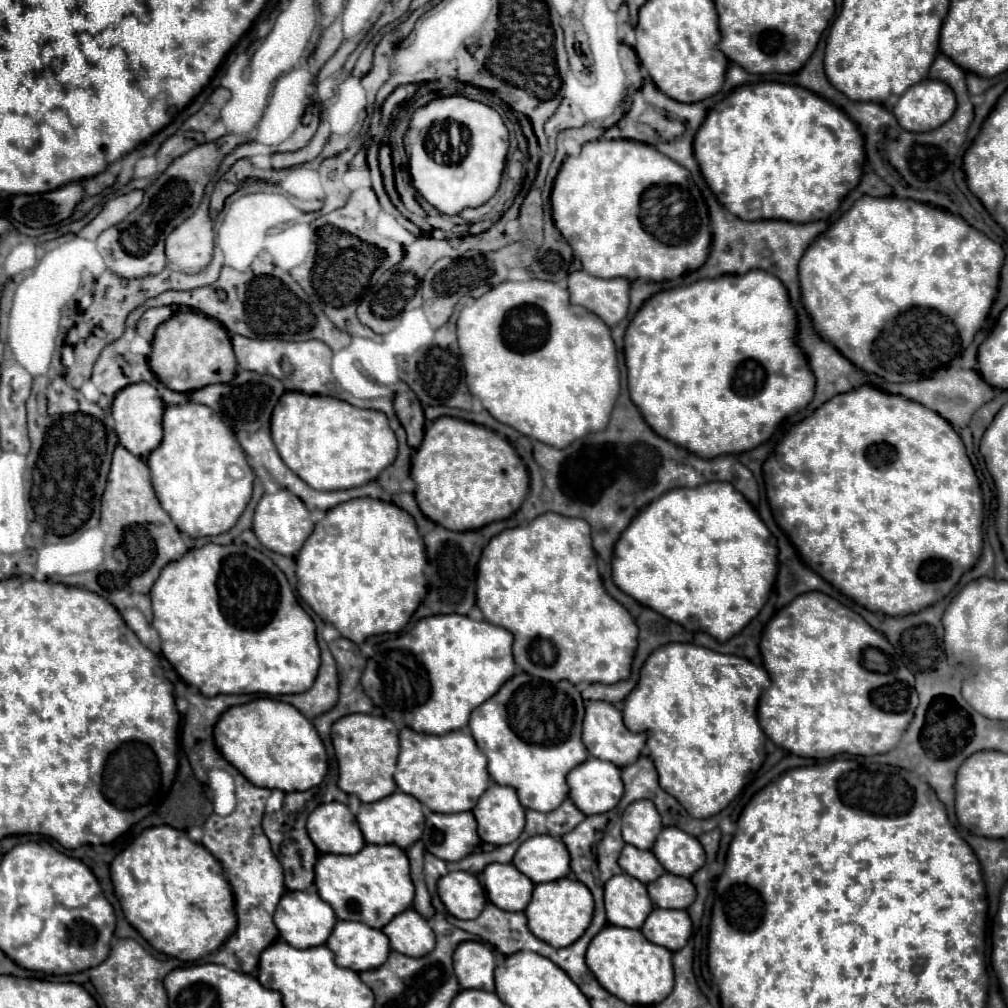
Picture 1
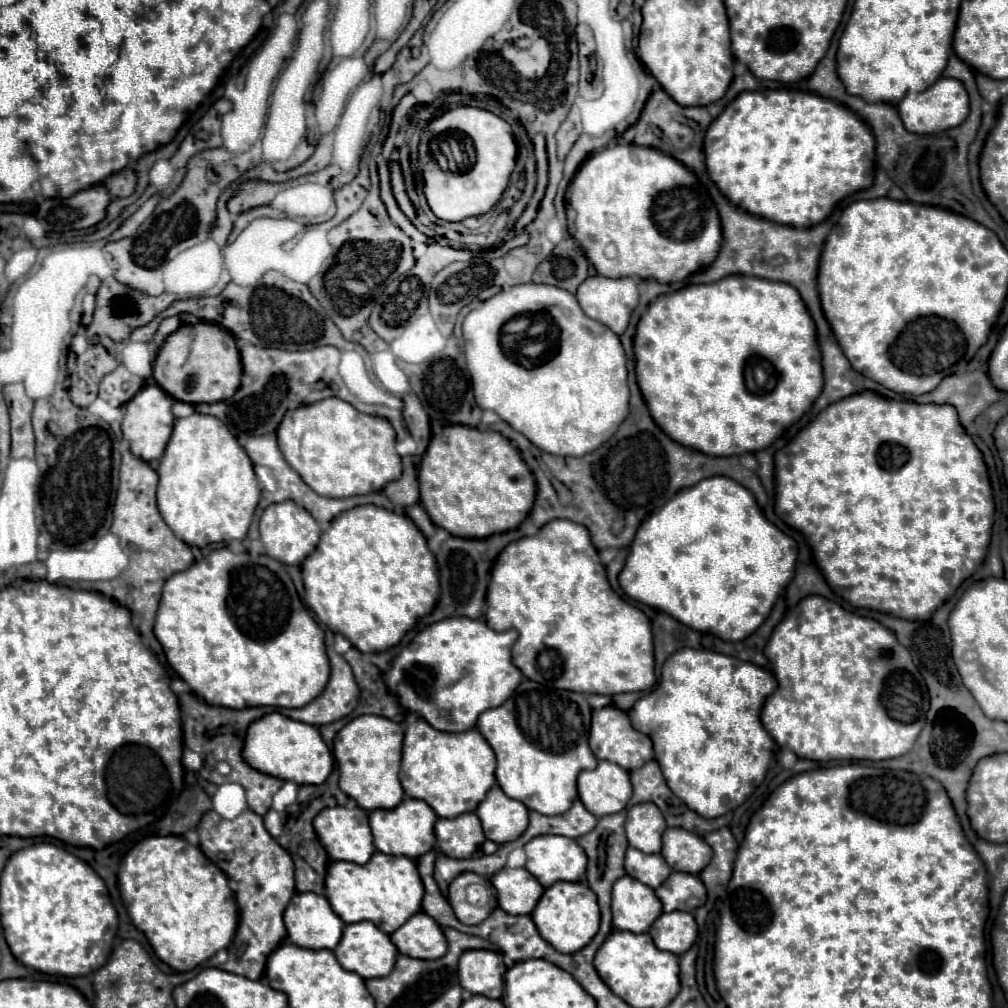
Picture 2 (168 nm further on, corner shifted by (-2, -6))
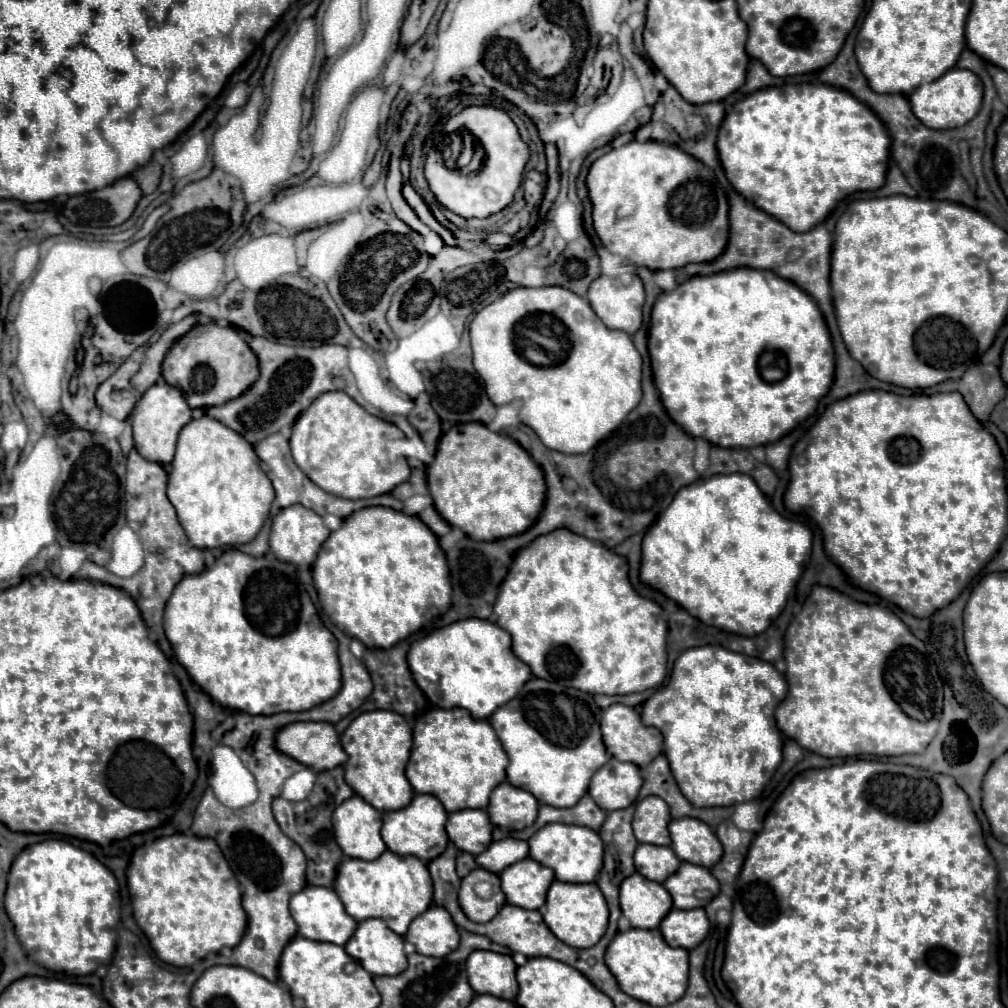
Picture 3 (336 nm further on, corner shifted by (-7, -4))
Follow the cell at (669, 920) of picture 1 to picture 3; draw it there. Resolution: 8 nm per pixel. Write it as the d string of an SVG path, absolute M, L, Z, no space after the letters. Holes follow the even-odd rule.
M704 908L692 910L670 910L670 914L662 920L660 932L670 946L680 946L686 950L696 948L708 934L710 922L706 918Z

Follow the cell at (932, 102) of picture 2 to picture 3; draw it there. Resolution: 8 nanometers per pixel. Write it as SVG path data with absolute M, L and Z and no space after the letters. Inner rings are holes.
M952 68L944 76L940 76L940 80L932 80L916 88L910 94L910 104L912 104L916 118L924 126L936 128L936 130L938 128L958 128L958 126L964 126L968 120L972 120L978 114L980 104L982 104L982 94L984 94L982 82L974 72Z

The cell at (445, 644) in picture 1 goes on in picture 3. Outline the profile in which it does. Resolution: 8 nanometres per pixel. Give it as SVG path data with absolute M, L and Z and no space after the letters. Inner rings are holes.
M466 618L446 628L438 628L426 638L414 642L408 654L408 664L416 684L422 688L422 692L434 706L446 708L446 710L464 708L464 710L470 710L474 718L488 718L496 708L512 700L520 692L520 688L532 678L528 664L524 664L512 654L510 634L502 630L498 624L490 620L478 620L478 618Z

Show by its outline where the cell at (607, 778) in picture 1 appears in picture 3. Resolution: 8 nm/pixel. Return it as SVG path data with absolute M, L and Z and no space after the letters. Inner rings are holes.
M610 758L590 780L588 794L606 812L622 810L634 804L642 786L640 768Z

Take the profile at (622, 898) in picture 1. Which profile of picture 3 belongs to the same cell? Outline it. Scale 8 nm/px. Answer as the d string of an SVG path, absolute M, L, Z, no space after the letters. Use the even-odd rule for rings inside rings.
M634 872L620 886L620 908L634 928L654 930L672 910L672 898L660 882Z

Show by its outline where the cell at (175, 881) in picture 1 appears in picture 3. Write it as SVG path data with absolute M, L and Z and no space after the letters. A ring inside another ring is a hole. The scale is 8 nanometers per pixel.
M172 834L136 848L128 868L128 890L136 924L148 936L152 950L162 962L178 968L192 966L206 954L220 952L226 946L234 948L248 924L248 916L242 908L242 892L238 880L212 838Z

